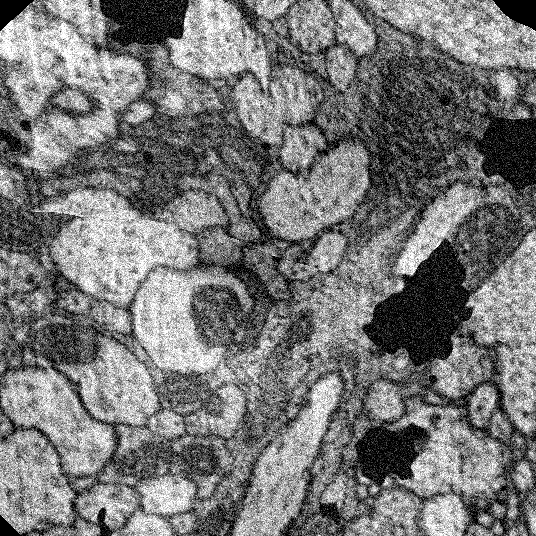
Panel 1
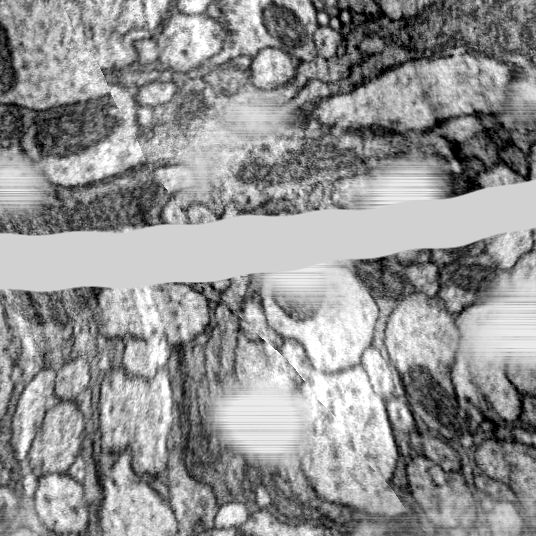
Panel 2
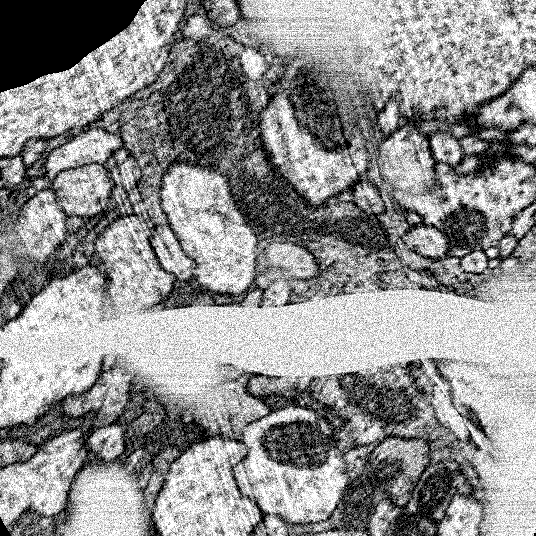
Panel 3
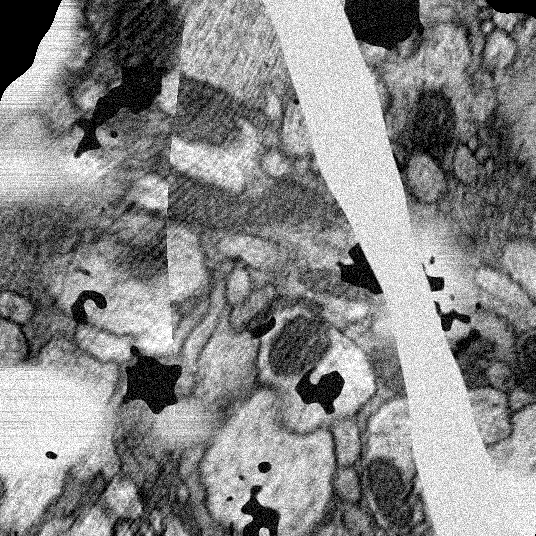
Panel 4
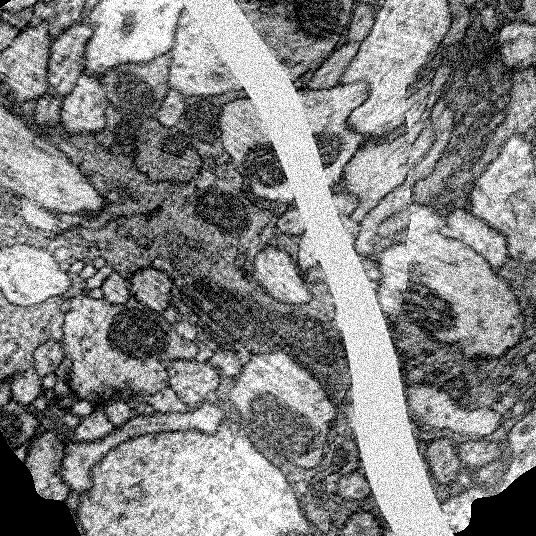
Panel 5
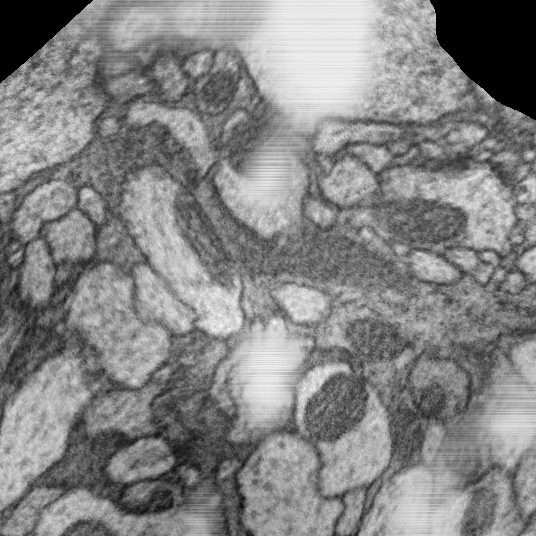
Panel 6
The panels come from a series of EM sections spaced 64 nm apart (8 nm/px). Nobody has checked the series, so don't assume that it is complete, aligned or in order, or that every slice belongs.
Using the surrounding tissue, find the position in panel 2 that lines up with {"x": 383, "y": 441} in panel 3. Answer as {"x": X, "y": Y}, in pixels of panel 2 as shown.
{"x": 333, "y": 186}

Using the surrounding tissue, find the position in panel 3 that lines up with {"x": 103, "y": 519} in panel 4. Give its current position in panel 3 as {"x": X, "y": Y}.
{"x": 71, "y": 458}

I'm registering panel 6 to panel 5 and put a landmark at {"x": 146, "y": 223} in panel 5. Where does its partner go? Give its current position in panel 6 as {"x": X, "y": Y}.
{"x": 454, "y": 321}

